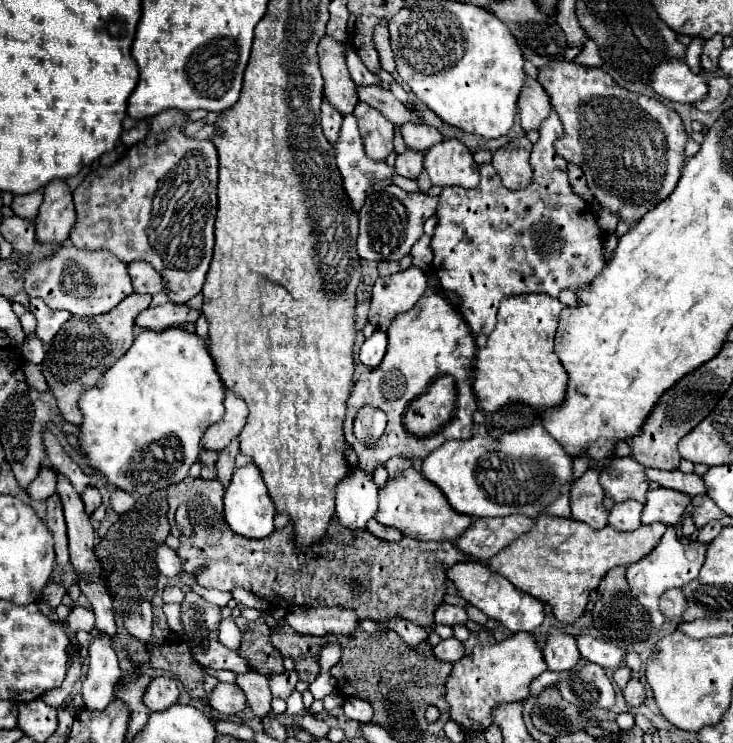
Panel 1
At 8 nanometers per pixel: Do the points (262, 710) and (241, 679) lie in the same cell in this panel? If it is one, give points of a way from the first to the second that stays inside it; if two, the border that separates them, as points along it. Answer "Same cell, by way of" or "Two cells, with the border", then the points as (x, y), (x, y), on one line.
Same cell, by way of (253, 695)

